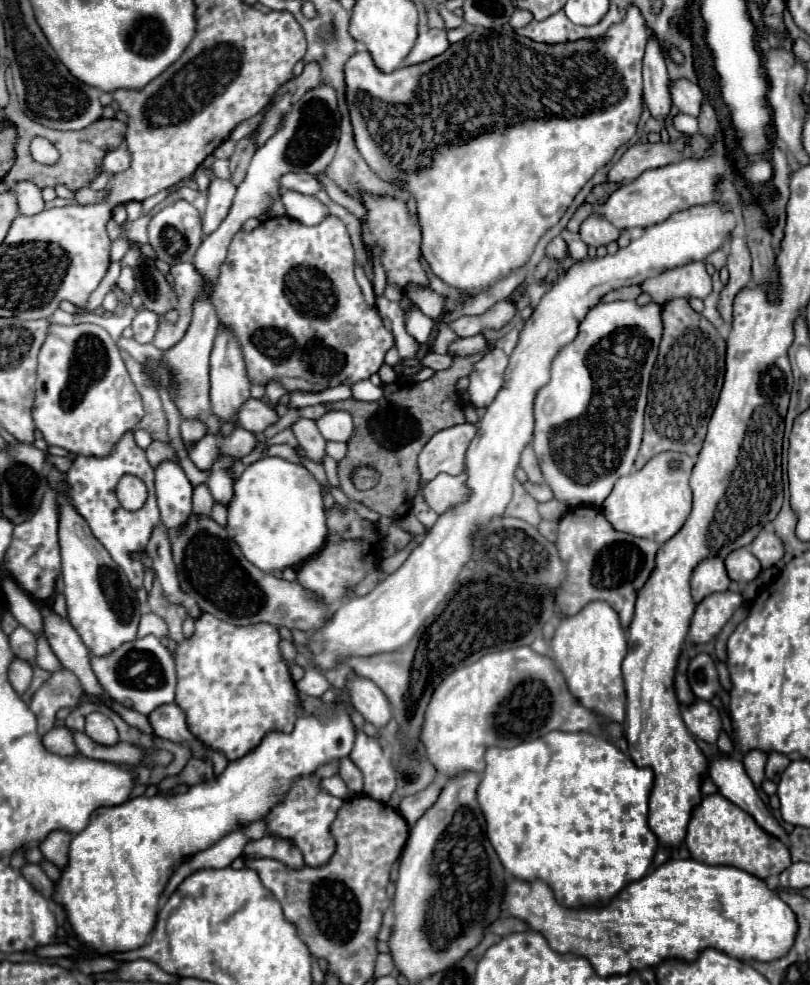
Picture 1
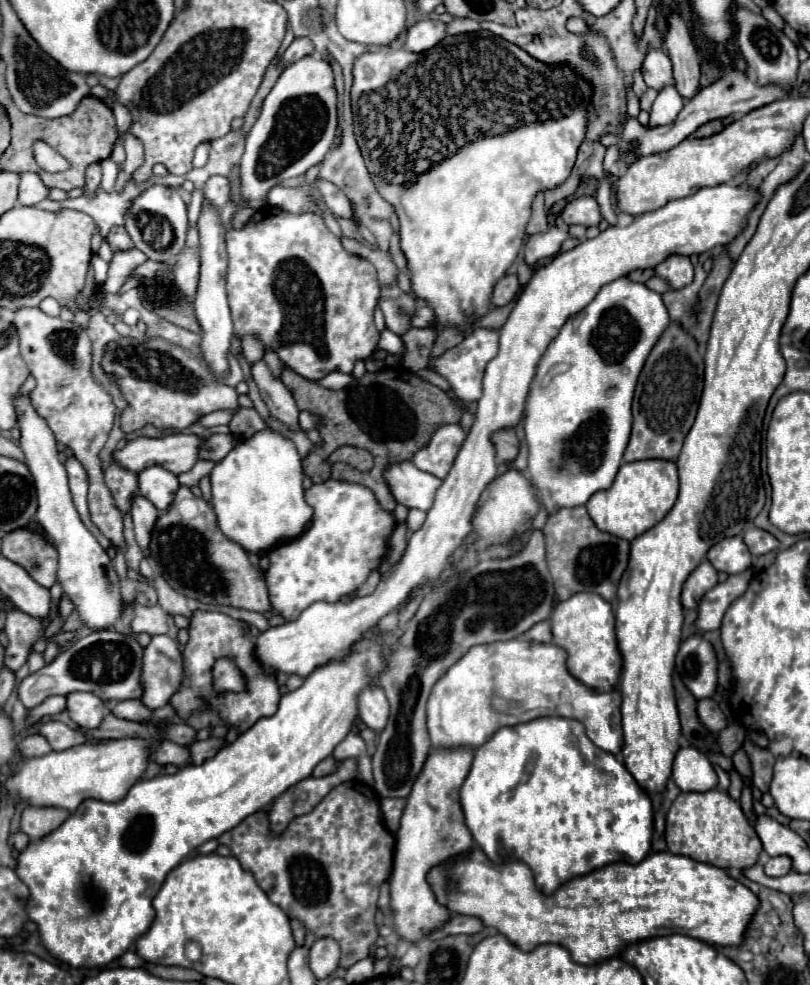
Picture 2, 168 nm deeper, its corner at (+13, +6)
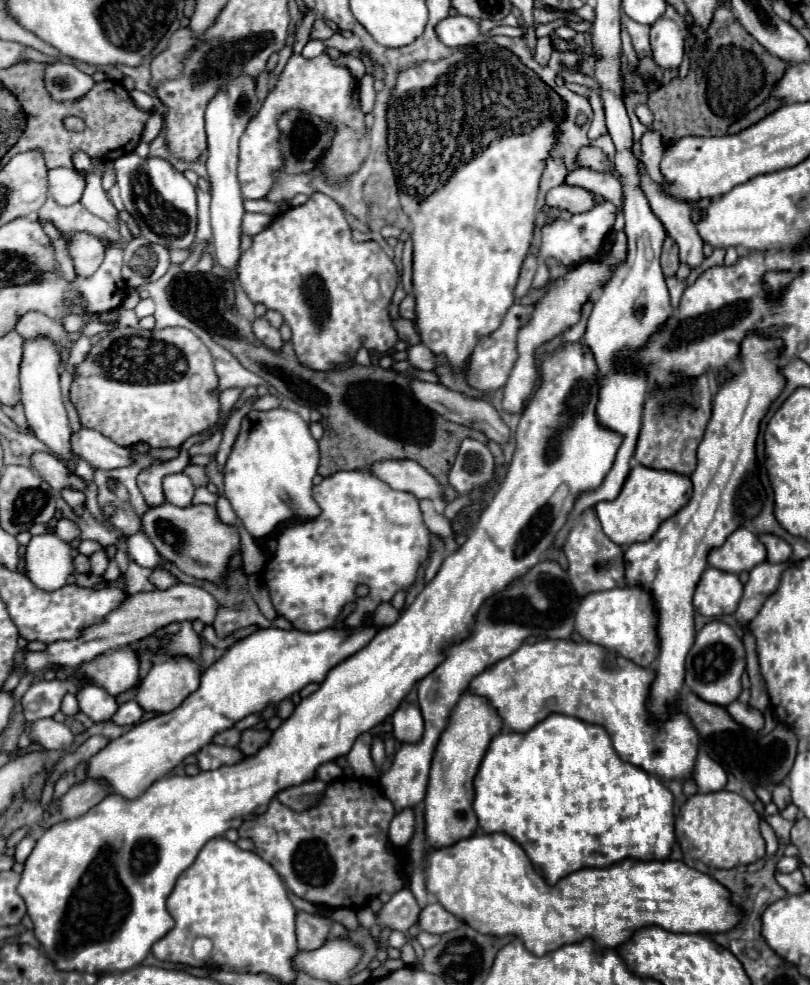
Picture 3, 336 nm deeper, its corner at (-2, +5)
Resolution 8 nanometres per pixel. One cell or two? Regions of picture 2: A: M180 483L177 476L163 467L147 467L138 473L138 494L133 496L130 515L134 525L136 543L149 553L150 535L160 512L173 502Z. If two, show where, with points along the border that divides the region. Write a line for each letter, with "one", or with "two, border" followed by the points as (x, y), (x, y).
A: two, border (138, 494), (142, 494), (159, 512)

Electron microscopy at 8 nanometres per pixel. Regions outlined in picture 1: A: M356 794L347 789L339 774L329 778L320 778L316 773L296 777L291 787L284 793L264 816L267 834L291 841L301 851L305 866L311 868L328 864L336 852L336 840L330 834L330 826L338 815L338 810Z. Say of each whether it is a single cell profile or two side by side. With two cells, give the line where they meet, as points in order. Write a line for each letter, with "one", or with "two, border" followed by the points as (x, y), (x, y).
A: two, border (323, 778), (320, 781), (321, 786), (327, 792), (338, 796), (344, 801)

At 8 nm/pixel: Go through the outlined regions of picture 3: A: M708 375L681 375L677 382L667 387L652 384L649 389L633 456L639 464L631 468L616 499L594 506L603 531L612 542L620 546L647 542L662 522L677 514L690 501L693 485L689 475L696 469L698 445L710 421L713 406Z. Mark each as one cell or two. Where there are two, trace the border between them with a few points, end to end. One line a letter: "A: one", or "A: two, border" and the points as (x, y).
A: two, border (639, 464), (664, 469), (688, 475)

